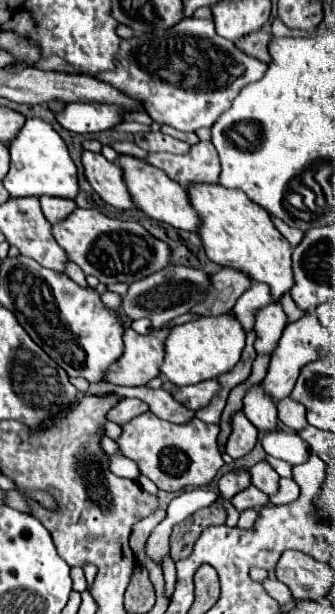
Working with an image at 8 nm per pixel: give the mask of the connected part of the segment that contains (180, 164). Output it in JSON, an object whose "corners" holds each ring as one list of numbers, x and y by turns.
{"corners":[[200,141,192,145,188,155,150,153,146,161,162,169,170,179,178,181,182,187,186,187,192,181,218,183,220,175,218,153,214,151,214,145,210,141]]}

